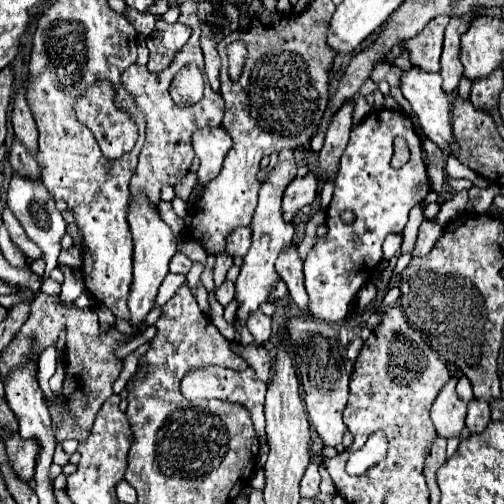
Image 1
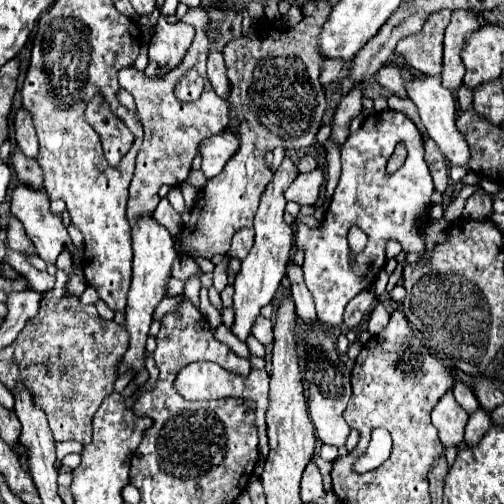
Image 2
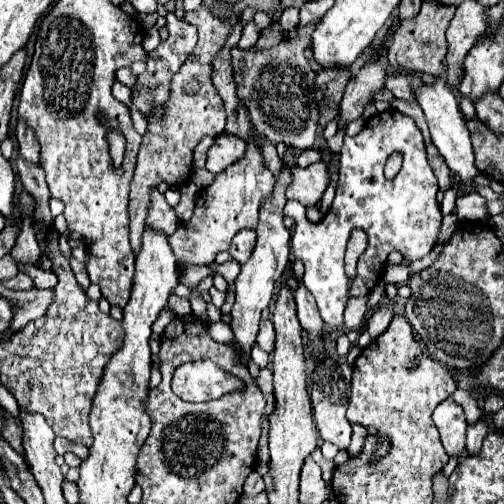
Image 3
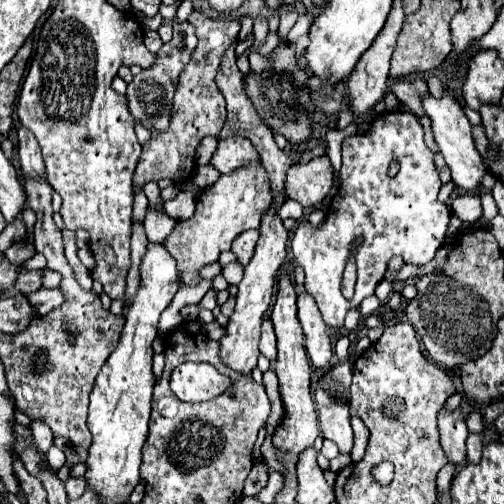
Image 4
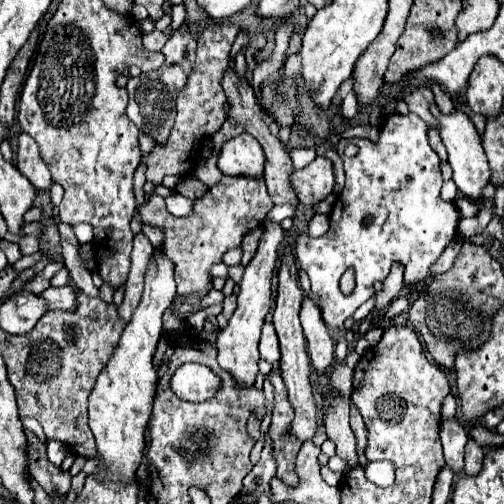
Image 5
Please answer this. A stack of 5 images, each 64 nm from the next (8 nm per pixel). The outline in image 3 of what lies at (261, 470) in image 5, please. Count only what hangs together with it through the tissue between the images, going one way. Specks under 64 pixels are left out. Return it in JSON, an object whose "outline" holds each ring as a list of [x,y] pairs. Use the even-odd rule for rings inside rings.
{"outline":[[[252,470],[250,476],[244,482],[244,494],[246,496],[256,496],[262,490],[264,490],[264,478],[256,470]]]}

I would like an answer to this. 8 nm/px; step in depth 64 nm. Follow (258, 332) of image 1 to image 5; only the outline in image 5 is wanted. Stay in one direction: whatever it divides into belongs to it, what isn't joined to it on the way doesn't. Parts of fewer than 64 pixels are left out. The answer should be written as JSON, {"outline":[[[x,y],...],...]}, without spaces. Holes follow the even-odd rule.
{"outline":[[[266,322],[264,328],[262,328],[260,356],[270,364],[280,362],[280,346],[278,346],[278,340],[276,340],[276,330],[274,330],[274,326],[270,322]]]}

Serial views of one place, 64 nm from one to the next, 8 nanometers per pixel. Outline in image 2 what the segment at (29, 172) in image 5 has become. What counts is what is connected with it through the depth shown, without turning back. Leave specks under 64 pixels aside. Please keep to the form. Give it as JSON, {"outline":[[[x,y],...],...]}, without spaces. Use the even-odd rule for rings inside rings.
{"outline":[[[20,108],[16,112],[14,126],[16,126],[16,142],[18,142],[18,148],[28,158],[36,158],[38,156],[38,138],[36,138],[36,132],[34,132],[32,118],[30,118],[30,114],[24,108]]]}

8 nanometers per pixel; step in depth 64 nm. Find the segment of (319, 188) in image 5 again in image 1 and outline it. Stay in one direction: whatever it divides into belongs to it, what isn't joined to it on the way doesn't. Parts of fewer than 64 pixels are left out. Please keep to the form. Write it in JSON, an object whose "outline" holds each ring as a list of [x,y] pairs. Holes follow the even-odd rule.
{"outline":[[[306,174],[302,178],[294,178],[286,192],[284,192],[284,200],[282,200],[282,214],[286,222],[293,222],[294,214],[306,206],[312,204],[316,198],[316,190],[318,190],[318,176],[316,174]]]}

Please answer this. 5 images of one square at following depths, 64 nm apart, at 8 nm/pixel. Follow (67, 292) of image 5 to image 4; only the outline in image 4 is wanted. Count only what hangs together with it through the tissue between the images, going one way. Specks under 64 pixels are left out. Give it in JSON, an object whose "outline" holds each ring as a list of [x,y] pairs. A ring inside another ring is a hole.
{"outline":[[[40,288],[34,294],[28,294],[30,304],[38,310],[38,316],[44,316],[64,304],[64,294],[60,294],[60,288]]]}

